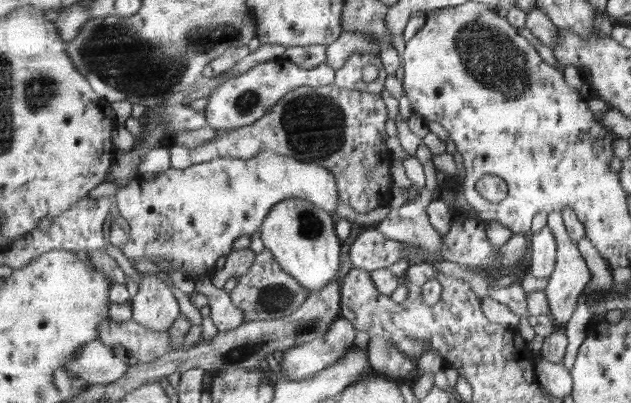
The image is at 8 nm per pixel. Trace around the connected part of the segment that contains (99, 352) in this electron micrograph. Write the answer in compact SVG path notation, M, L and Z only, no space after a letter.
M100 339L84 345L67 365L69 372L81 376L89 385L113 384L129 371L130 366L115 357L113 349Z

